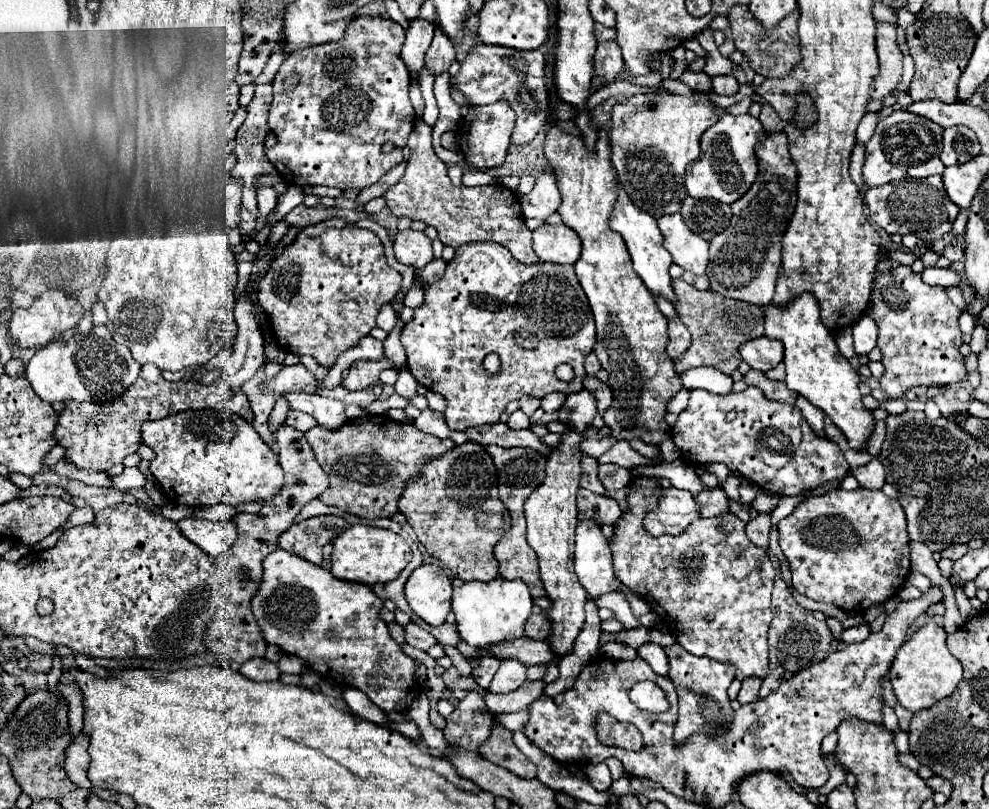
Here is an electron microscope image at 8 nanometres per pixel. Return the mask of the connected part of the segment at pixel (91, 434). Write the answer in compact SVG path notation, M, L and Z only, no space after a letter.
M145 364L137 382L125 392L125 398L119 398L109 406L67 402L65 410L59 414L55 438L59 444L67 448L69 460L73 460L77 466L91 468L97 472L107 472L113 466L121 464L127 454L137 452L137 448L141 446L141 424L145 420L159 420L183 410L215 408L221 402L229 400L231 394L233 390L223 380L217 380L211 386L203 386L201 382L195 380L167 382L157 366Z

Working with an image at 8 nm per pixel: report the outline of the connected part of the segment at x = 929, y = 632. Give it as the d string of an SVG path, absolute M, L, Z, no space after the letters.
M929 622L921 626L897 652L891 670L889 670L889 680L893 684L893 692L899 700L901 706L911 710L913 714L925 708L931 708L935 702L951 696L963 676L961 662L951 656L947 642L947 634L941 626L935 622Z

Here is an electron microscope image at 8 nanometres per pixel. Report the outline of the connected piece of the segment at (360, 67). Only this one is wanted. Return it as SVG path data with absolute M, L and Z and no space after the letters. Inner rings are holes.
M359 16L359 18L353 18L353 22L347 26L345 30L345 36L341 38L341 42L327 42L327 44L321 44L321 46L311 46L311 48L305 48L305 50L295 50L293 54L289 54L289 58L283 62L283 66L279 68L275 80L273 80L273 86L275 86L275 96L273 96L273 102L271 102L271 110L269 110L269 128L271 132L279 138L279 144L265 150L269 162L275 166L275 170L279 172L279 176L291 184L291 186L315 186L315 184L321 184L321 186L333 186L333 188L339 188L339 190L363 190L371 184L375 184L381 176L385 176L393 166L397 166L401 160L403 160L403 148L407 146L407 138L413 130L413 124L415 124L415 112L413 112L413 106L409 102L409 72L405 68L405 64L401 62L401 44L405 40L405 30L393 22L393 20L385 20L385 18L373 18L373 16ZM297 74L299 76L299 82L293 86L293 88L285 88L285 80L289 76ZM385 142L391 142L393 144L393 150L391 152L383 152L383 144Z

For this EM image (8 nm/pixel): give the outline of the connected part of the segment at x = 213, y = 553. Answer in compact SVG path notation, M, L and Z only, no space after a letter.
M185 518L179 520L177 526L193 544L197 544L211 558L221 556L237 540L237 526L231 520L211 522L203 518Z

